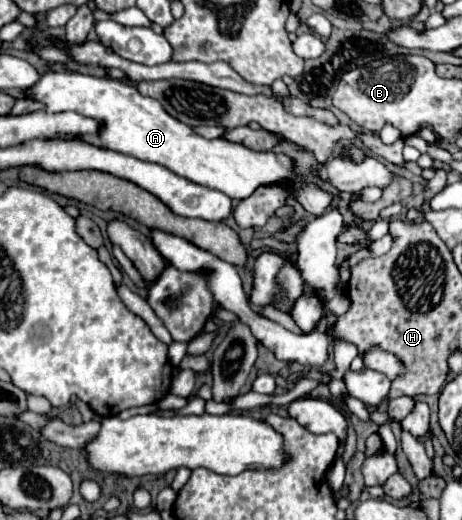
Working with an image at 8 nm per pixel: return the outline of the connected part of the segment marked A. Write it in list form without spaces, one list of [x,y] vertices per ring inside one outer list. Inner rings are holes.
[[[50,71],[44,73],[34,87],[24,91],[24,99],[44,103],[48,113],[74,111],[84,117],[92,117],[100,123],[98,131],[90,135],[78,135],[78,139],[100,149],[110,149],[138,157],[142,161],[164,165],[176,175],[208,189],[222,191],[234,201],[250,197],[258,185],[294,181],[292,161],[286,155],[272,151],[254,153],[244,145],[230,143],[226,139],[204,139],[196,135],[192,127],[168,115],[156,99],[140,95],[140,91],[126,81],[68,71]]]

